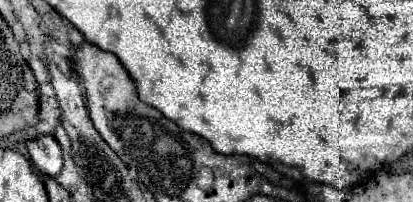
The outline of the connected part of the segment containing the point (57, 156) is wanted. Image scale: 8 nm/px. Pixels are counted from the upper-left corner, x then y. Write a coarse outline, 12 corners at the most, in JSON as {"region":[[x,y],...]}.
{"region":[[52,134],[30,140],[30,160],[56,178],[64,166],[62,148]]}

